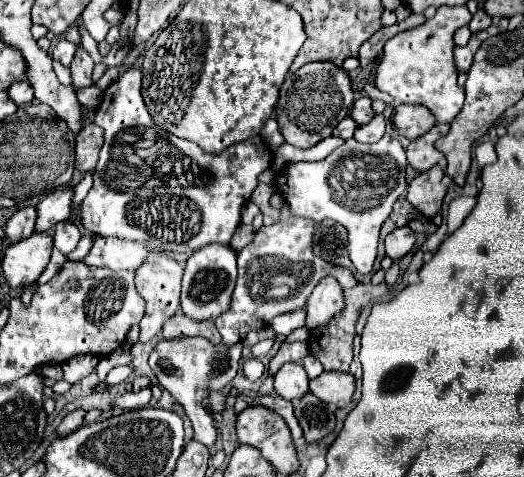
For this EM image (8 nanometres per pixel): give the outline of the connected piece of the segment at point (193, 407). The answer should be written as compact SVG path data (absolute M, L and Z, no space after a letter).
M204 337L160 339L154 351L150 353L150 367L158 377L160 387L166 389L184 407L188 419L192 421L194 429L192 441L204 443L208 449L216 443L218 429L214 425L214 419L202 407L202 395L206 391L216 391L228 385L238 373L240 357L242 357L242 343L238 343L236 347L220 347L208 343L208 339Z

